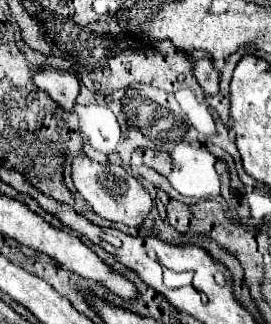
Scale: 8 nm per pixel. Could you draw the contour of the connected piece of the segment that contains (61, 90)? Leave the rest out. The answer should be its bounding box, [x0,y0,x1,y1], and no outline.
[33,67,79,111]

